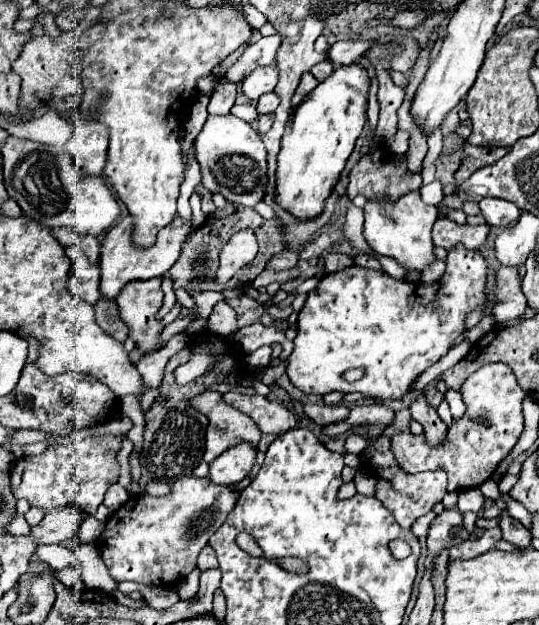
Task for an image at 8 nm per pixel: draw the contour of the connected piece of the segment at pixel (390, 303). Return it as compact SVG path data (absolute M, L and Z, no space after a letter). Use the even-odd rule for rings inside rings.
M458 244L454 246L448 256L446 256L446 270L444 274L436 280L436 282L408 282L408 280L396 280L392 278L390 274L386 274L384 270L368 270L368 268L360 268L360 266L350 266L350 268L344 268L340 272L332 272L332 274L326 274L322 276L322 280L318 282L318 286L314 290L308 292L308 300L304 304L304 310L300 310L298 314L298 334L294 338L294 350L288 358L288 366L286 366L286 374L290 378L290 382L302 390L302 392L308 392L308 394L318 394L318 396L324 396L328 392L334 392L334 390L340 390L340 392L360 392L364 394L364 398L374 398L374 400L380 400L380 402L386 402L386 400L400 400L404 398L408 392L412 392L412 384L418 380L418 376L430 368L432 364L436 364L444 354L448 354L448 350L456 344L458 338L462 338L466 326L464 326L464 320L474 312L474 310L484 310L486 304L488 304L488 296L486 296L486 280L488 280L488 262L486 258L478 252L478 250L468 250L466 246ZM350 368L362 368L364 370L364 376L356 382L344 382L340 378L342 372L350 370Z

